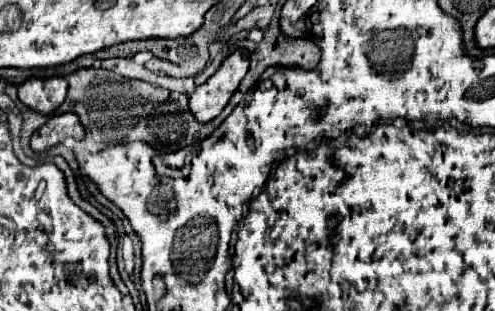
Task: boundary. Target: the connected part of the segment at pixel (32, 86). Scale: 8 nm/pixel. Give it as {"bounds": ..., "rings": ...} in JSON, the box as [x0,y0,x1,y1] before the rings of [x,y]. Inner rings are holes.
{"bounds":[18,77,68,115],"rings":[[[62,77],[50,79],[28,79],[18,87],[20,101],[32,111],[52,115],[66,99],[68,83]]]}

